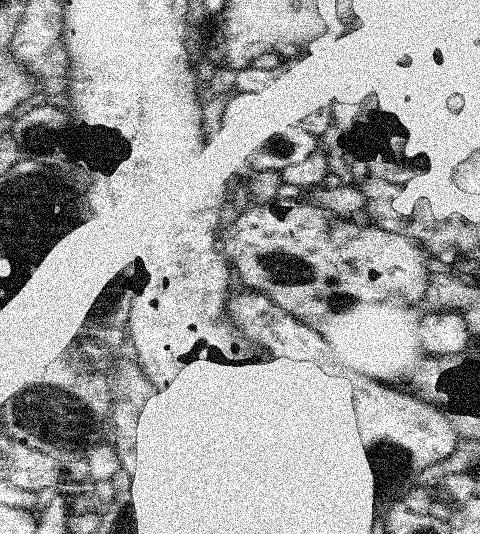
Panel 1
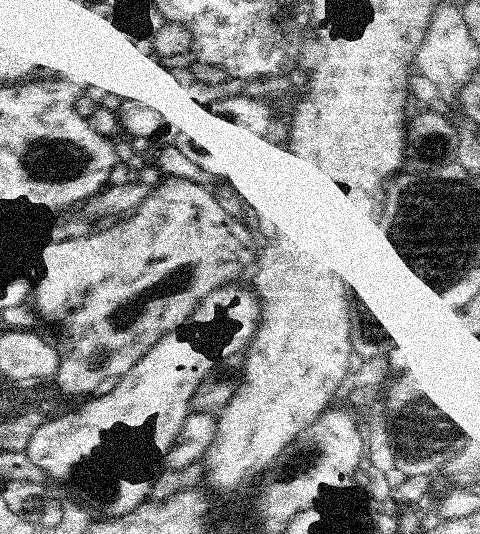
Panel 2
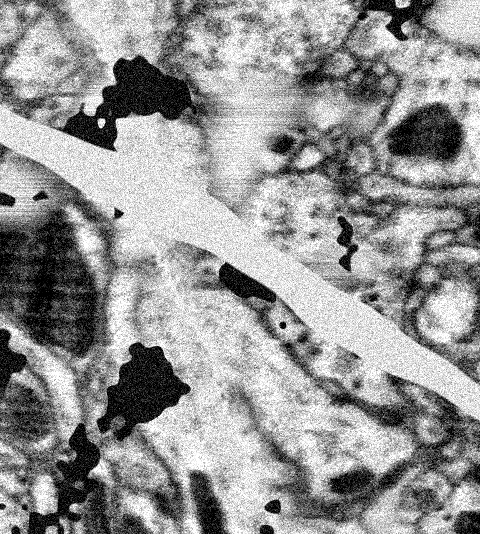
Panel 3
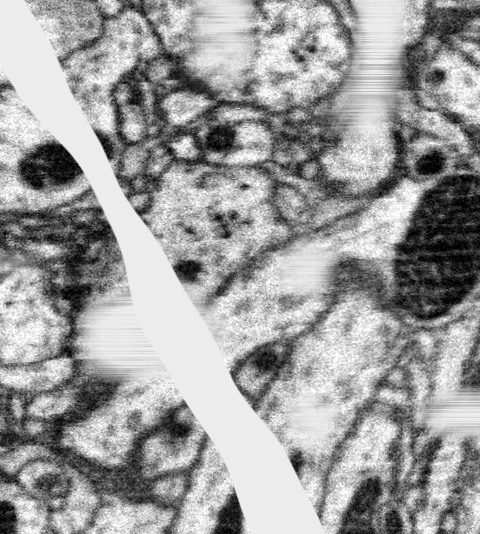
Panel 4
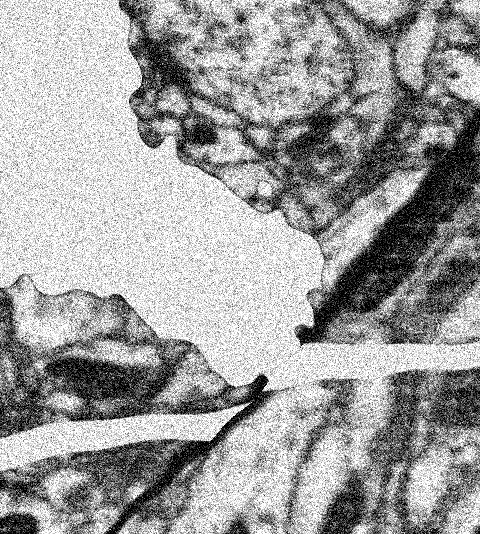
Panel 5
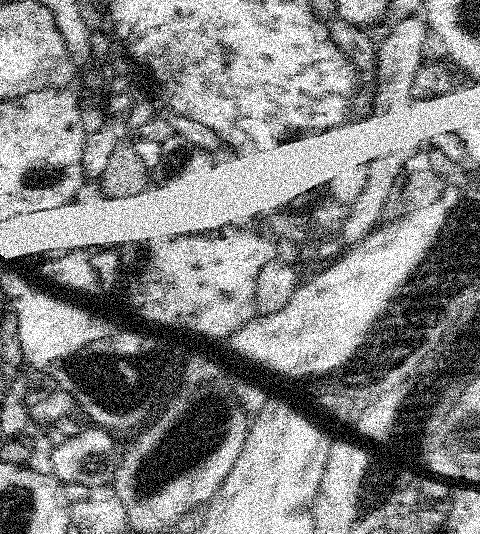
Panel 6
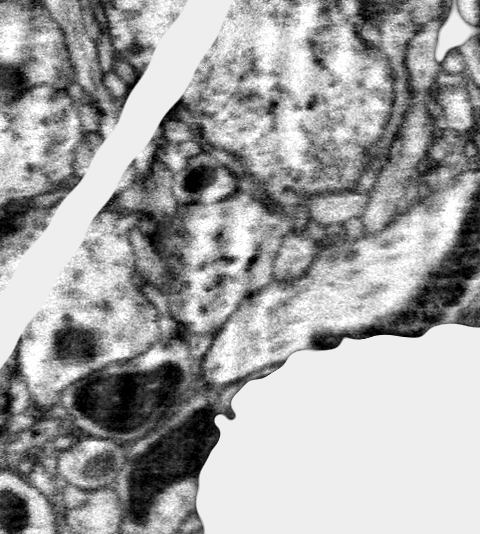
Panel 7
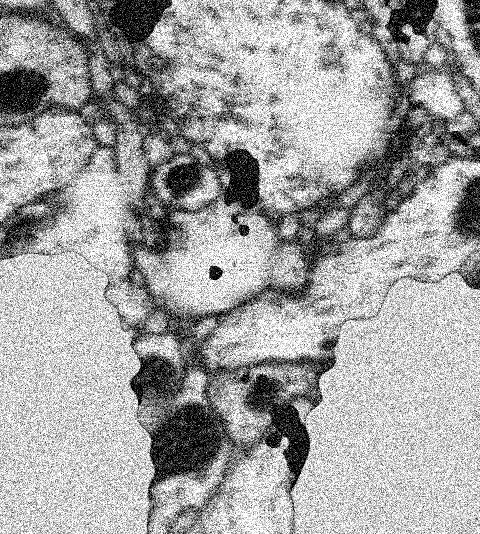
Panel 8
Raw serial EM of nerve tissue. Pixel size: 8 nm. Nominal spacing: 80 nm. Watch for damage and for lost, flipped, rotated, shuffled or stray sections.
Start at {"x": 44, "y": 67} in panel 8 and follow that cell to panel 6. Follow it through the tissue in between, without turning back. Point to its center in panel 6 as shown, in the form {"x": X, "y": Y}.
{"x": 0, "y": 54}

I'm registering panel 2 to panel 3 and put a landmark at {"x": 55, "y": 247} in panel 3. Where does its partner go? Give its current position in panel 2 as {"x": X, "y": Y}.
{"x": 419, "y": 213}

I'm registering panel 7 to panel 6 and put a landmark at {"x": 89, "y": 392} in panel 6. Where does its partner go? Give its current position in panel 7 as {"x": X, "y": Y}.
{"x": 88, "y": 407}

